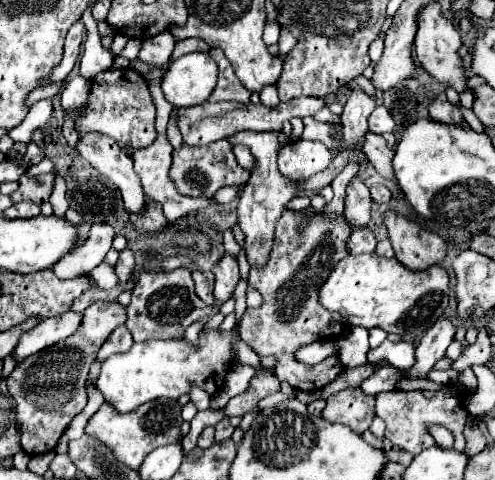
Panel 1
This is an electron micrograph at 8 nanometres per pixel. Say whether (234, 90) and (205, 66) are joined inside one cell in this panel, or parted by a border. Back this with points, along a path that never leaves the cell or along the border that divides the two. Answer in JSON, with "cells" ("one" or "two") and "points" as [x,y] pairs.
{"cells":"two","points":[[208,101],[219,80],[218,64],[210,56],[209,51]]}

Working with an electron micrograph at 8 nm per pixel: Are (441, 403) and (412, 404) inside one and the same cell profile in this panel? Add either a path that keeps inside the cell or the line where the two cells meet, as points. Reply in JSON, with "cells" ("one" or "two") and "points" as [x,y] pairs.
{"cells":"one","points":[[426,409]]}

